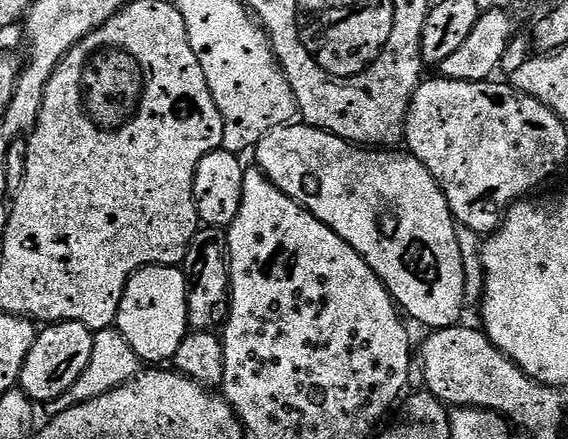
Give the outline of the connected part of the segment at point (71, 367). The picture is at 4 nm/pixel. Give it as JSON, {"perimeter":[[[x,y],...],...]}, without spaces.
{"perimeter":[[[53,323],[44,326],[33,341],[33,349],[29,349],[29,357],[25,357],[25,365],[19,374],[18,386],[36,404],[46,405],[53,402],[61,393],[65,393],[85,373],[85,365],[89,365],[89,357],[93,357],[92,331],[80,323]]]}

